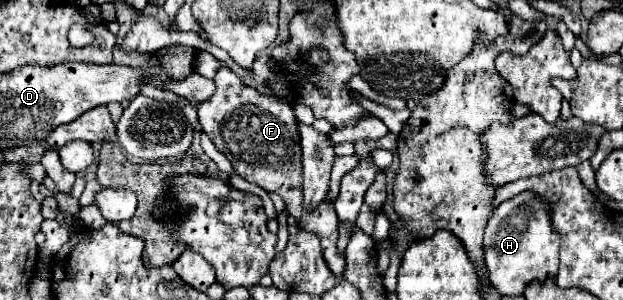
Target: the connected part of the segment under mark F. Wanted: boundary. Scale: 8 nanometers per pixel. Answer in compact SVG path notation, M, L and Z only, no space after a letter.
M226 66L218 68L214 84L214 96L198 104L198 120L202 130L210 136L214 146L230 160L238 176L264 188L266 192L276 192L284 200L288 214L298 220L300 230L312 232L320 238L324 260L330 270L336 276L342 276L344 256L340 256L336 250L338 216L332 198L324 198L316 206L316 210L306 210L302 206L302 162L298 156L298 128L294 128L296 116L292 112L292 106L274 96L262 96L262 92L244 86L242 80Z

